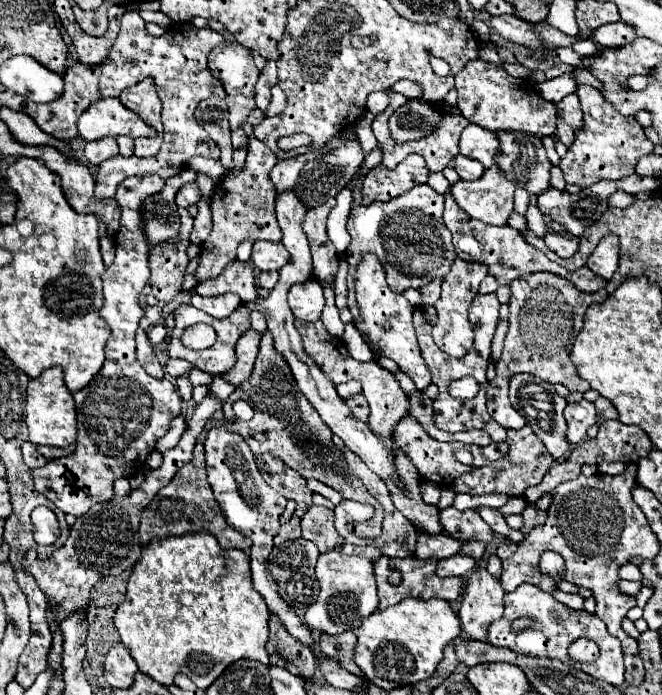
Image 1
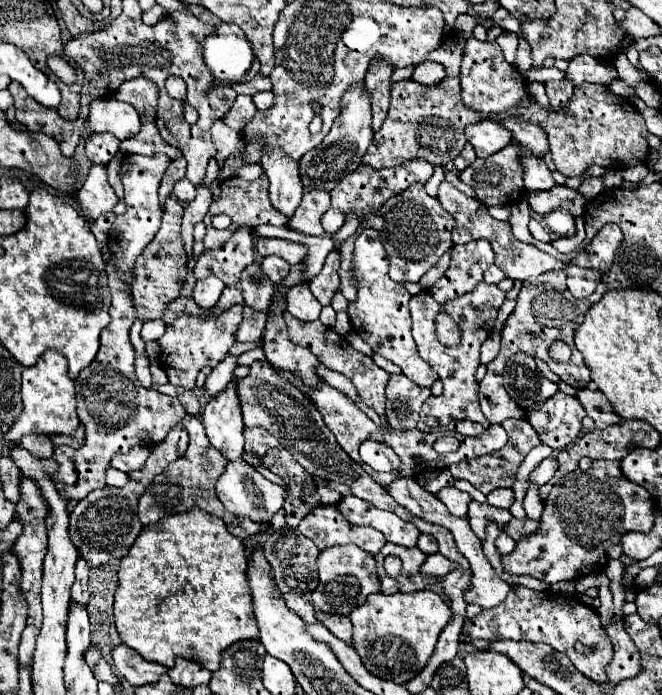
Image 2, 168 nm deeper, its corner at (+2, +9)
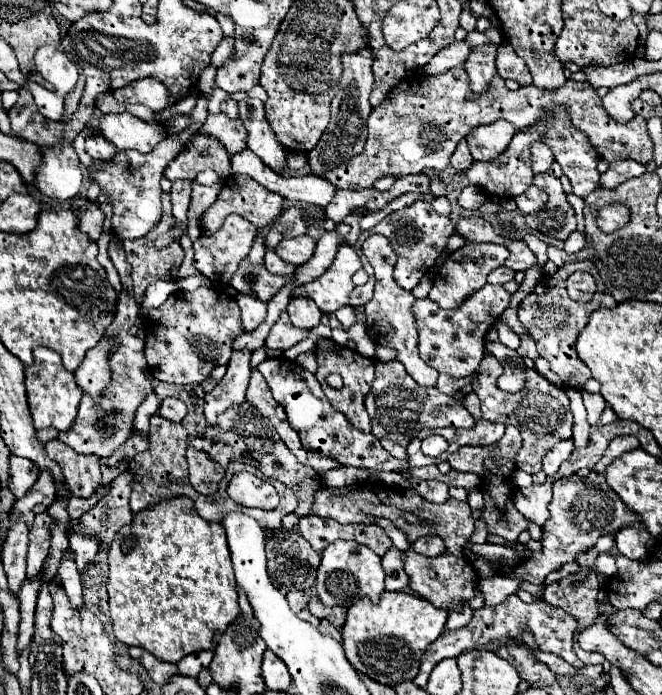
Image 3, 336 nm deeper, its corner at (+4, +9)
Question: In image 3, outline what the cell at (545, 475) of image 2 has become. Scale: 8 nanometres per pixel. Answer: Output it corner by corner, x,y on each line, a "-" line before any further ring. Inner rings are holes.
572,437
568,441
560,441
560,445
552,447
552,451
548,451
546,457
544,457
544,461
542,461
544,463
544,473
546,475
554,475
558,471
558,467
570,457
572,451
574,451

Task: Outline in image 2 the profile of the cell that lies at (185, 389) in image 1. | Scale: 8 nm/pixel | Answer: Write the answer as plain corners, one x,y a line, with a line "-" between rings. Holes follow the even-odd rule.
234,305
226,313
220,313
216,317
210,317
206,321
194,319
194,317
180,317
176,319
166,333
158,339
162,345
160,353
160,363
164,371
168,373
168,379
172,385
184,387
184,389
194,389
196,387
196,375
200,373
202,367
214,367
226,353
230,351
230,345
234,343
232,331
238,329
238,323
242,321
242,305

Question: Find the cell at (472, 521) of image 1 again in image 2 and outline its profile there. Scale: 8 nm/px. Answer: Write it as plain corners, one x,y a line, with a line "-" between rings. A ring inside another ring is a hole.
448,487
448,489
442,489
438,493
438,499
446,505
446,509
454,515
454,517
468,517
468,503
472,501
470,495
458,491
456,487

